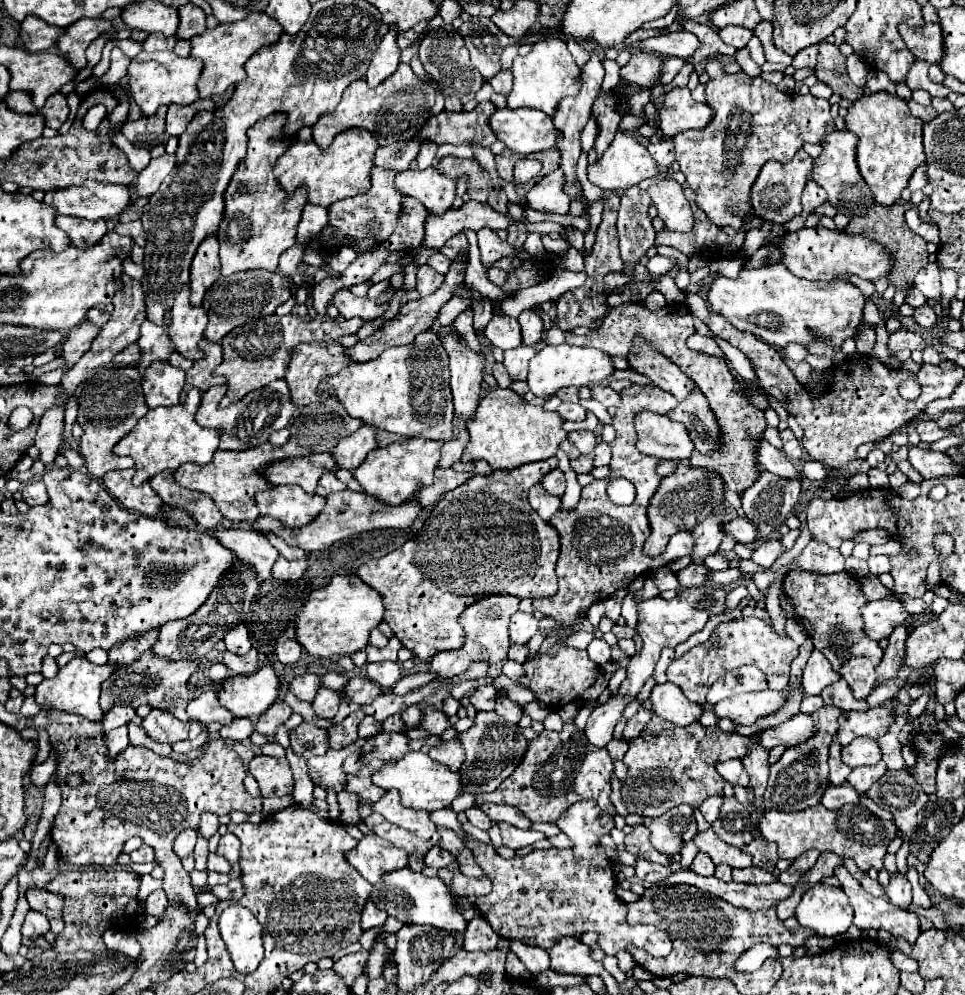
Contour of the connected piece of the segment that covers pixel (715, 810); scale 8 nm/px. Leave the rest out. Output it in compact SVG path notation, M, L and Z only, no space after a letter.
M709 797L701 807L699 807L699 811L703 813L703 817L709 821L709 823L713 823L715 819L717 819L717 815L719 815L719 807L723 805L723 797Z

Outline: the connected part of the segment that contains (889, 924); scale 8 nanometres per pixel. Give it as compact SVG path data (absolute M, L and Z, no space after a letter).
M843 867L835 869L835 877L841 881L841 887L851 901L851 907L855 911L853 917L855 927L885 929L893 937L903 937L909 945L915 945L921 927L919 927L919 917L913 911L899 909L883 897L869 895L867 891L863 891L859 881L853 879Z

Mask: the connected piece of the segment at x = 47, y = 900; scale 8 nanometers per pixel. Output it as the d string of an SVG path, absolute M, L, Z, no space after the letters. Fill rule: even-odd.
M45 889L29 891L27 901L29 901L31 909L37 909L37 911L45 913L49 919L51 917L61 917L61 913L63 913L63 897L55 895L55 893L49 893Z

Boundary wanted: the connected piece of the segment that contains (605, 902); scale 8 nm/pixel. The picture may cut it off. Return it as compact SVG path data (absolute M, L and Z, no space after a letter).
M579 801L559 817L557 827L575 843L573 849L533 851L525 857L503 859L491 845L479 843L477 839L467 841L475 861L493 883L493 891L479 897L475 903L479 913L491 923L493 931L509 941L521 941L541 949L551 949L555 937L597 931L601 935L599 947L607 955L615 955L629 945L637 945L655 957L669 955L671 939L665 931L655 925L629 927L625 921L627 905L615 895L611 861L599 845L599 837L615 827L613 817L603 813L593 801Z

